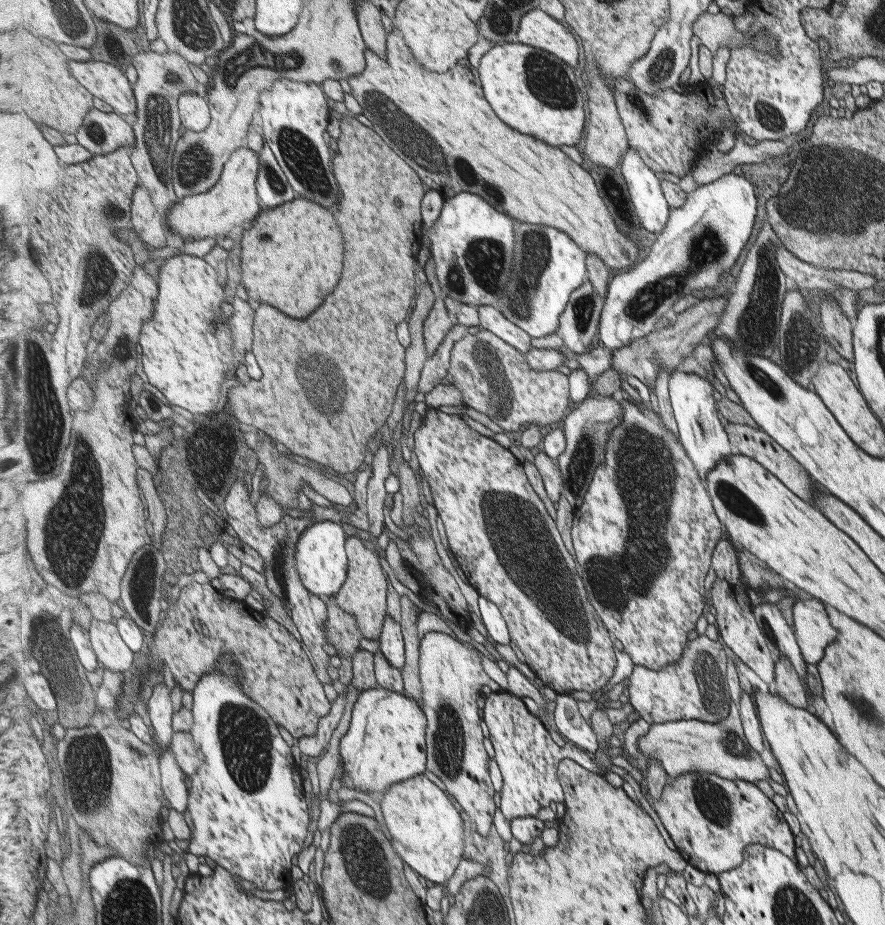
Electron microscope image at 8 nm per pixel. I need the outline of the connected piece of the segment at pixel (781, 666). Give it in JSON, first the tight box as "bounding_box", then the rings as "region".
{"bounding_box":[771,656,807,708],"region":[[[783,656],[774,663],[774,684],[771,690],[794,707],[805,708],[807,706],[806,689],[803,688],[789,660]]]}

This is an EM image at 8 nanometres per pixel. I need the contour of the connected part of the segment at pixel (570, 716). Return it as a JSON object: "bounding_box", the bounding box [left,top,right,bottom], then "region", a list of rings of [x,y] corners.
{"bounding_box":[553,693,599,753],"region":[[[569,693],[557,695],[553,714],[558,732],[565,740],[575,743],[590,753],[599,750],[597,734],[593,732],[589,722],[581,716],[577,700],[572,698]]]}

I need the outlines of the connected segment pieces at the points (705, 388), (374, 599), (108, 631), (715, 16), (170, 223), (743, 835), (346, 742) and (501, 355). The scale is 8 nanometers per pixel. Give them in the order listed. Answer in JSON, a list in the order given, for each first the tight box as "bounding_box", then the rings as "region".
[{"bounding_box":[670,370,729,477],"region":[[[675,370],[672,373],[670,395],[675,418],[679,425],[677,435],[688,457],[692,458],[693,466],[700,477],[705,477],[709,470],[715,468],[717,461],[729,455],[728,436],[725,436],[723,426],[717,420],[715,400],[711,394],[713,394],[713,388],[705,377],[681,370]]]},{"bounding_box":[335,537,389,640],"region":[[[348,537],[348,555],[350,558],[348,578],[340,592],[335,595],[336,603],[357,617],[366,638],[379,640],[387,616],[389,578],[379,562],[379,552],[378,556],[377,552],[371,552],[361,538]]]},{"bounding_box":[87,619,135,674],"region":[[[93,619],[87,629],[102,670],[111,669],[126,674],[134,670],[135,651],[124,641],[115,621]]]},{"bounding_box":[692,11,746,54],"region":[[[720,11],[703,13],[693,22],[692,32],[699,38],[701,45],[705,45],[713,54],[722,45],[729,49],[746,44],[744,33],[735,30],[733,16]]]},{"bounding_box":[166,147,262,241],"region":[[[248,147],[238,148],[224,164],[220,181],[203,194],[180,199],[166,212],[166,227],[170,232],[189,241],[204,238],[222,239],[239,232],[241,226],[251,223],[262,212],[257,179],[261,170],[260,153]]]},{"bounding_box":[652,772,797,875],"region":[[[689,772],[670,778],[661,800],[653,800],[652,811],[669,831],[670,838],[689,865],[704,873],[717,875],[737,868],[749,844],[760,844],[797,858],[797,836],[781,813],[781,806],[753,782],[731,781],[713,774]]]},{"bounding_box":[339,686,428,798],"region":[[[381,686],[359,693],[352,709],[349,729],[340,739],[339,745],[342,766],[353,781],[354,789],[379,798],[393,785],[423,774],[428,766],[427,730],[427,715],[414,698]]]},{"bounding_box":[449,329,572,430],"region":[[[481,329],[473,335],[467,333],[451,352],[449,374],[454,378],[455,385],[465,399],[465,406],[487,415],[495,416],[496,422],[505,430],[518,430],[519,426],[528,427],[533,424],[541,427],[563,421],[571,410],[572,394],[570,375],[557,370],[533,370],[528,363],[528,354],[505,343],[503,339],[491,331]]]}]

